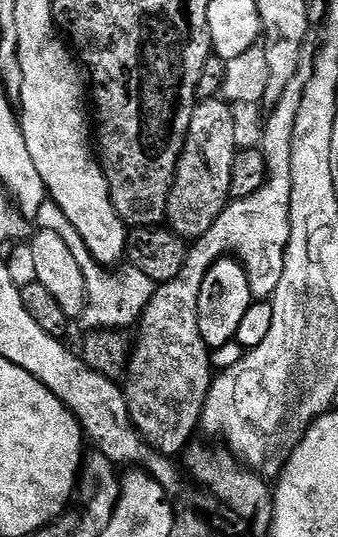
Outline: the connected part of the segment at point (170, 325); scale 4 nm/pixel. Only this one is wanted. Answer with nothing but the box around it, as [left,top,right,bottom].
[124,85,303,456]

